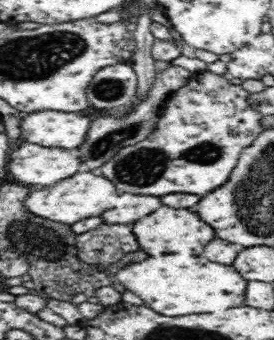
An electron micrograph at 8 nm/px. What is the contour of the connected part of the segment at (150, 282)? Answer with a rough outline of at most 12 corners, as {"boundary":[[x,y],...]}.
{"boundary":[[159,254],[116,278],[161,315],[223,315],[247,281],[191,254]]}

